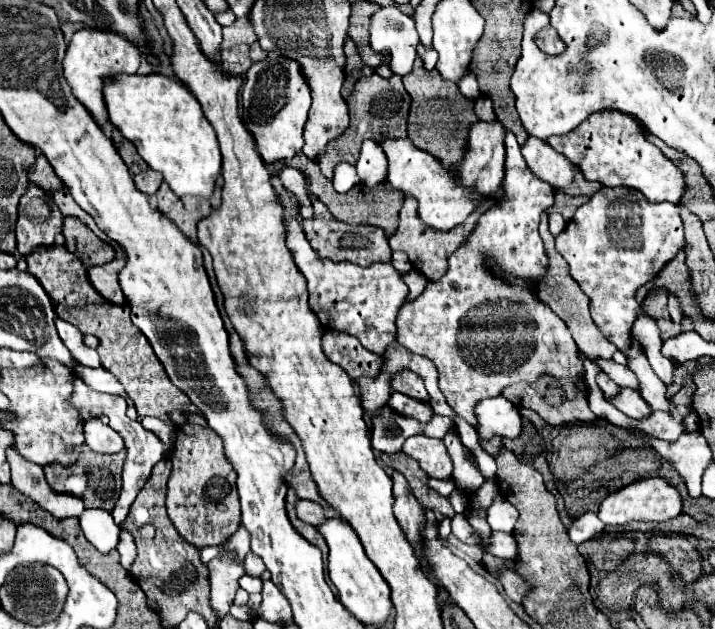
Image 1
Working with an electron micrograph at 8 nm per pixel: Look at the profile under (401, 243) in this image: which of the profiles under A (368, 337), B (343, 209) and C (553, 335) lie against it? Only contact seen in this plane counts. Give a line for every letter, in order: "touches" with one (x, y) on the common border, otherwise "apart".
A: touches (406, 255)
B: touches (398, 217)
C: touches (462, 244)

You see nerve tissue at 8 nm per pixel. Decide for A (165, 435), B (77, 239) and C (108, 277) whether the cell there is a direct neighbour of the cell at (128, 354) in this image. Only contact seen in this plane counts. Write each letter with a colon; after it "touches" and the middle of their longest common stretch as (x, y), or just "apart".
A: touches (155, 417)
B: touches (74, 255)
C: touches (98, 292)

